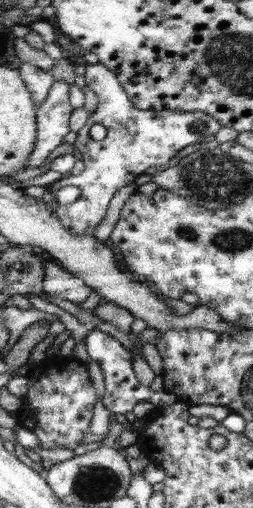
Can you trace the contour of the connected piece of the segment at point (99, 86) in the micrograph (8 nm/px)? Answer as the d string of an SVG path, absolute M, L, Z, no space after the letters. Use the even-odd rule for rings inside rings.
M100 62L87 65L85 83L99 98L98 108L88 117L86 126L77 132L73 144L86 168L78 176L71 174L63 176L47 189L50 193L56 194L65 186L79 188L82 192L75 203L72 202L67 206L55 203L54 212L58 219L62 220L62 224L72 232L82 236L94 236L94 229L105 218L107 208L116 192L134 183L138 177L165 168L169 161L177 156L179 150L189 144L200 143L209 134L216 134L221 124L213 116L197 110L152 112L138 108L117 78L117 73ZM94 124L102 124L107 128L105 139L100 141L92 139L89 130Z

